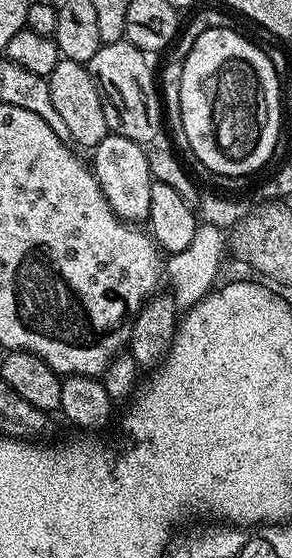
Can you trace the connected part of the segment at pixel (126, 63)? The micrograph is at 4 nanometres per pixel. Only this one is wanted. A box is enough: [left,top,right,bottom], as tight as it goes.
[88,42,163,144]

